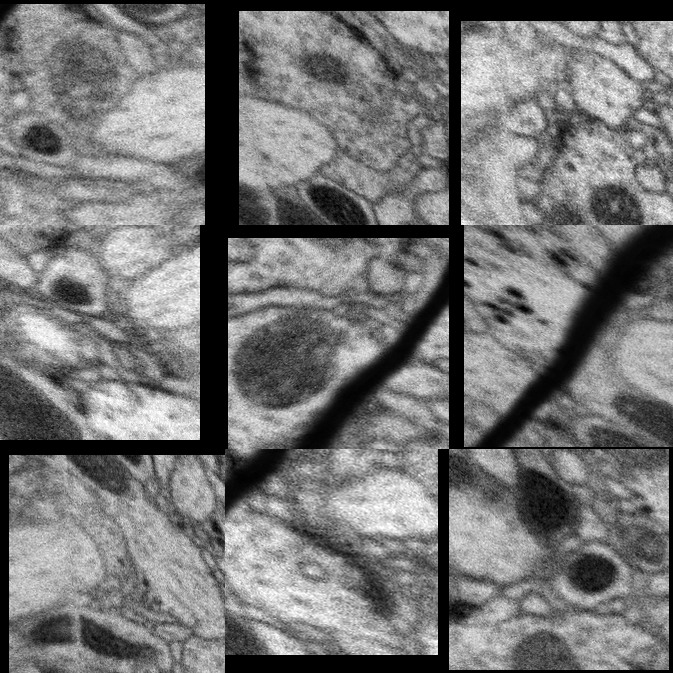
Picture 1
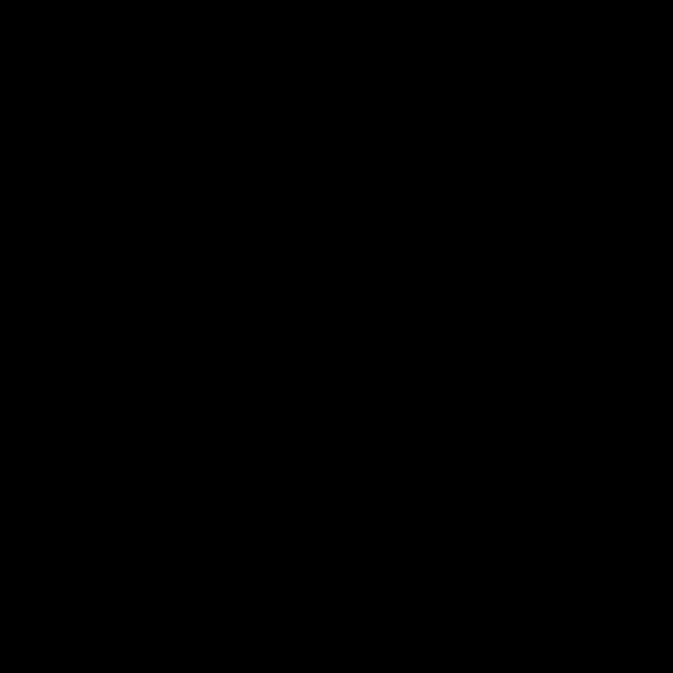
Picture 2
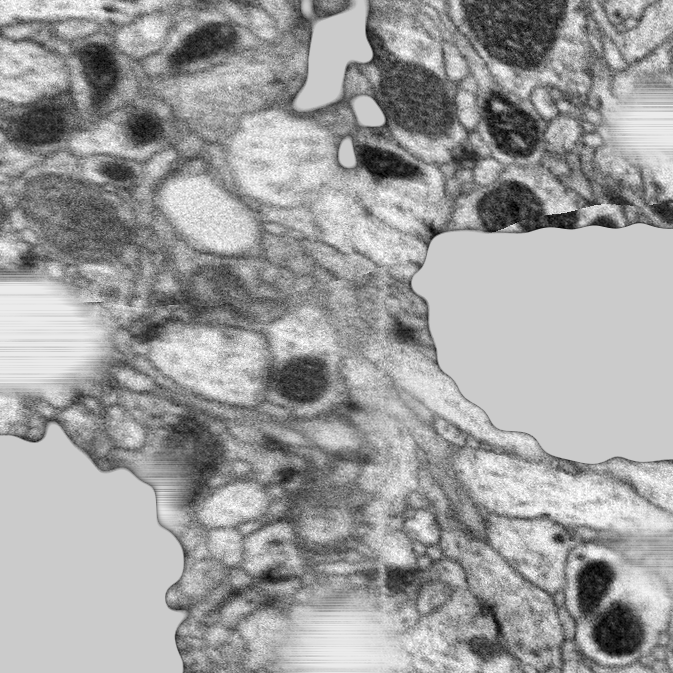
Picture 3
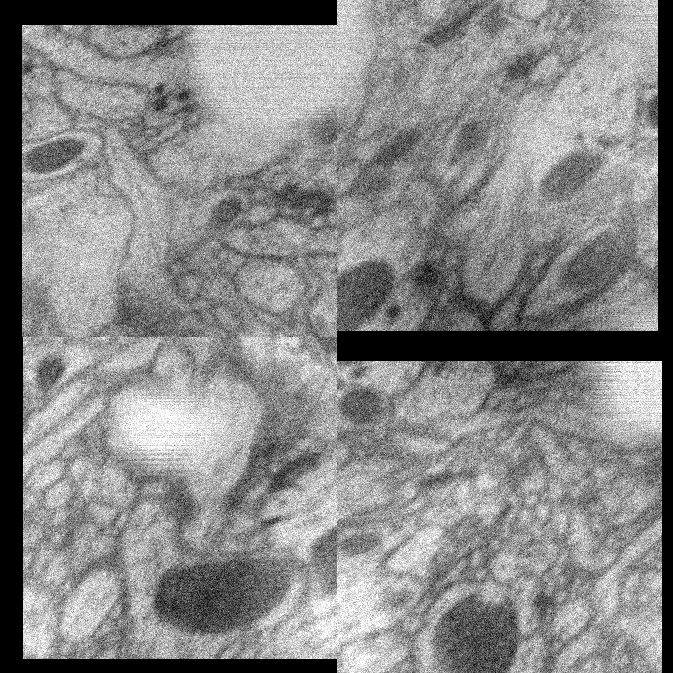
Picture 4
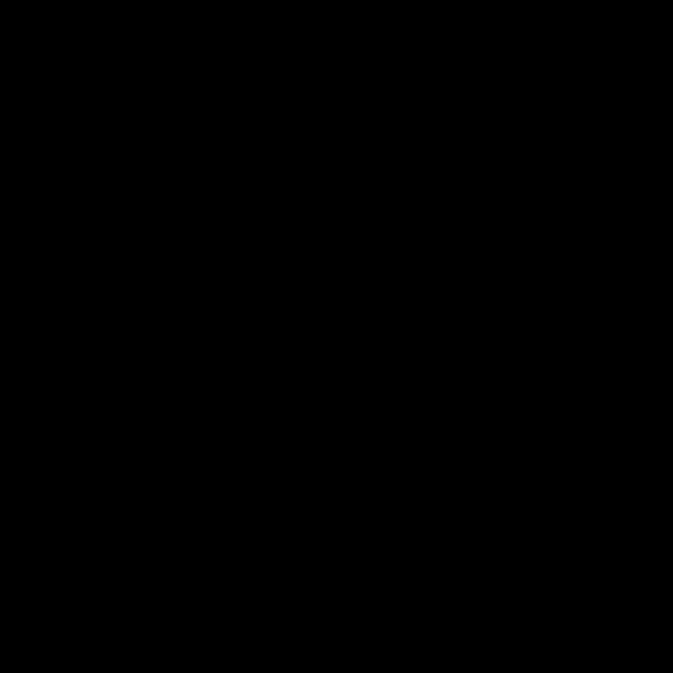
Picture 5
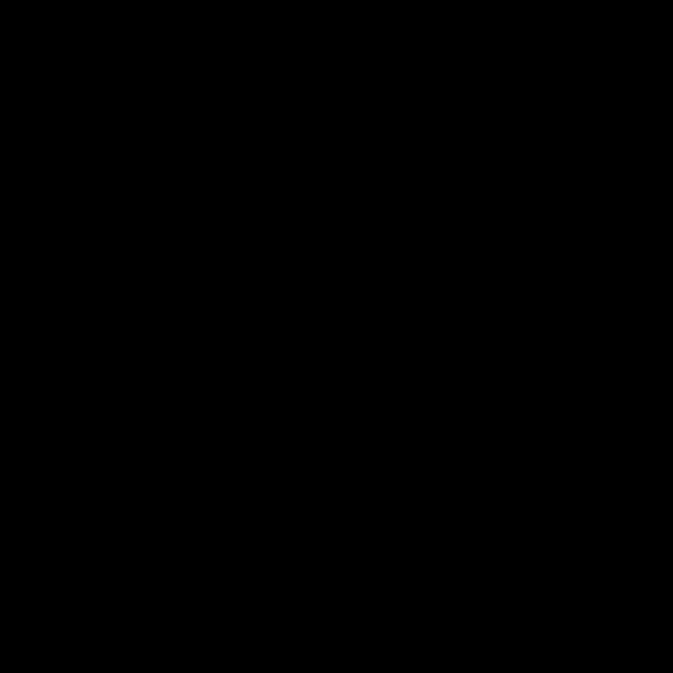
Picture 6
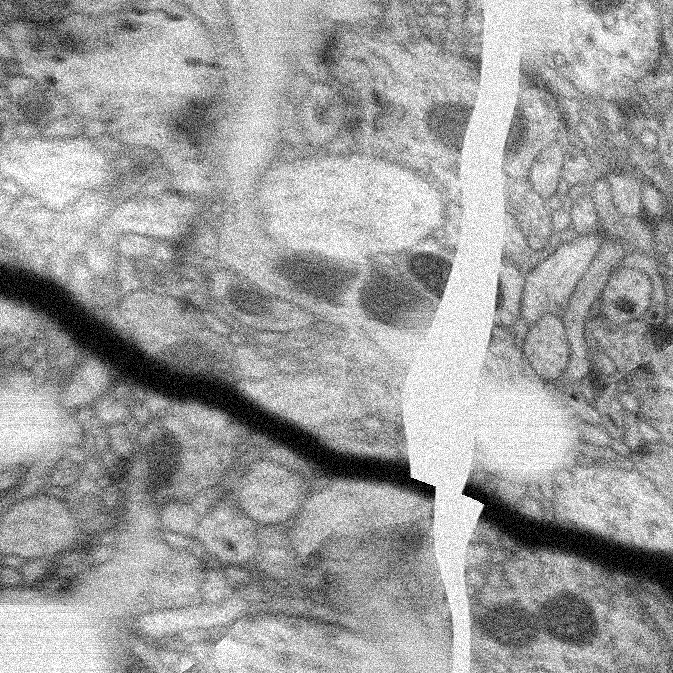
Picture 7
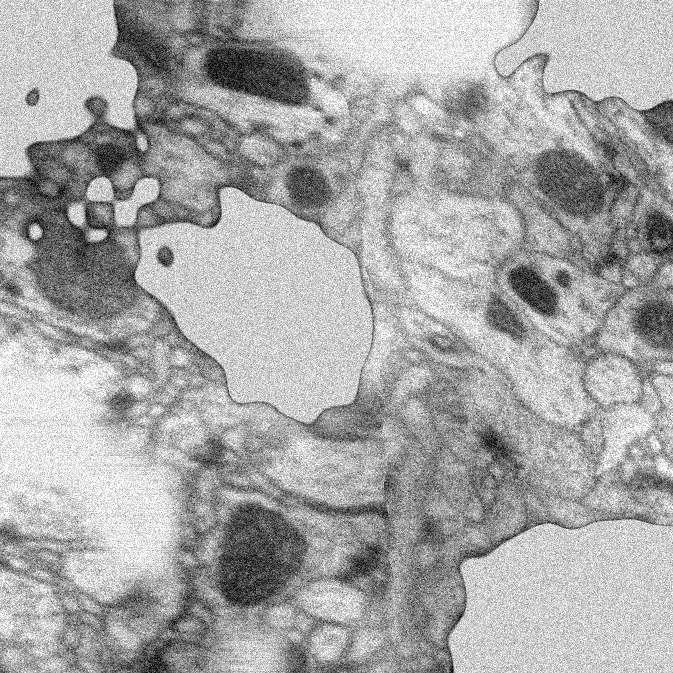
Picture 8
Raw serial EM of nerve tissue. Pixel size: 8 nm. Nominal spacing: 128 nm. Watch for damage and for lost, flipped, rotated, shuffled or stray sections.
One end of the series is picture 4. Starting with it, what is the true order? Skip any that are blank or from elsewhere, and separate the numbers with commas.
4, 1, 7, 8, 3

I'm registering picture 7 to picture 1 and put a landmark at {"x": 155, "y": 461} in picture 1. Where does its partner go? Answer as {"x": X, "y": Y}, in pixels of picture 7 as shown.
{"x": 522, "y": 315}

